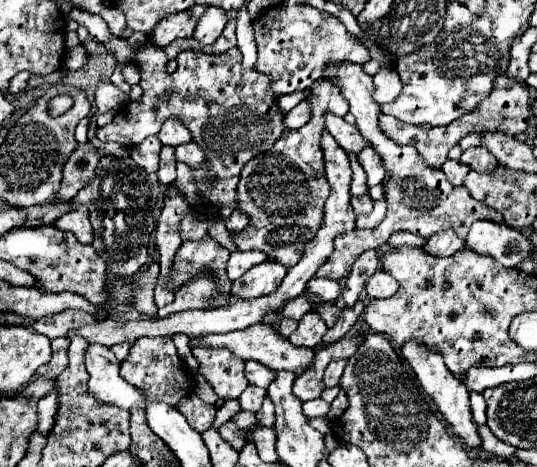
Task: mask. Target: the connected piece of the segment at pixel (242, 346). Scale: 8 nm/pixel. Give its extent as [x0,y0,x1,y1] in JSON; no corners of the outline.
[189,323,315,373]

